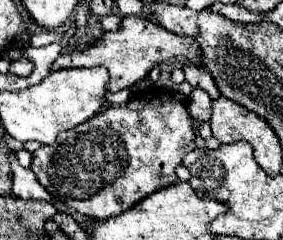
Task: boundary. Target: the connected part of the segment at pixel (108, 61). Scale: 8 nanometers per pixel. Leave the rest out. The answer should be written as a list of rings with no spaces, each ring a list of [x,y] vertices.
[[[126,16],[126,18],[122,18],[118,30],[104,32],[104,36],[100,36],[92,46],[82,48],[82,50],[72,50],[68,54],[58,56],[56,62],[52,64],[52,70],[74,68],[74,66],[86,66],[86,68],[88,66],[104,66],[110,74],[108,86],[106,86],[108,92],[120,92],[124,88],[134,86],[144,76],[148,76],[150,68],[154,64],[162,66],[166,62],[166,66],[172,66],[172,64],[178,64],[178,58],[188,58],[192,64],[202,66],[200,48],[196,46],[196,40],[176,36],[176,34],[152,24],[146,18]]]

